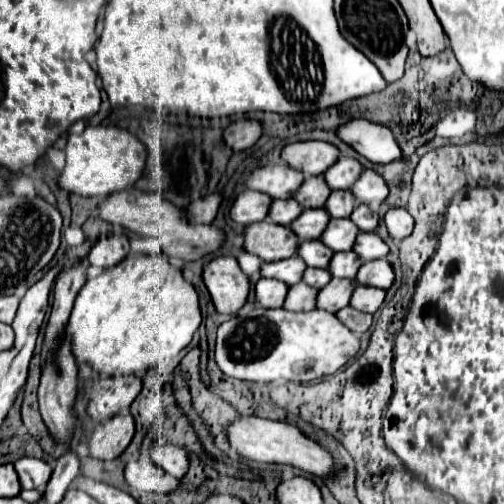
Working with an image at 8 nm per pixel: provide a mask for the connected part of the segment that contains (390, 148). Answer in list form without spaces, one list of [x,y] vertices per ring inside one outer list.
[[[364,118],[348,120],[348,124],[336,128],[336,136],[350,144],[358,154],[368,158],[370,162],[388,164],[392,160],[402,158],[394,134],[382,124],[372,124]]]

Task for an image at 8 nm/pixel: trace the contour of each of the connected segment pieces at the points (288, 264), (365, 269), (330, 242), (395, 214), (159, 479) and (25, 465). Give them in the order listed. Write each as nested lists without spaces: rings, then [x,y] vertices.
[[[292,256],[286,260],[278,260],[278,262],[264,262],[260,274],[264,278],[278,278],[286,282],[288,286],[292,286],[302,280],[304,268],[306,268],[304,260],[300,260],[300,256]]]
[[[386,258],[364,262],[362,268],[358,270],[356,280],[362,286],[376,286],[376,288],[388,290],[394,282],[394,268]]]
[[[340,218],[340,220],[330,220],[328,228],[322,234],[322,242],[332,248],[334,252],[342,250],[352,250],[352,244],[356,242],[360,230],[356,230],[356,224],[352,224],[350,218]]]
[[[390,208],[384,216],[386,220],[386,226],[388,226],[388,232],[390,236],[398,242],[406,236],[410,236],[412,228],[414,228],[414,220],[412,220],[412,214],[406,210],[406,208]]]
[[[130,462],[124,474],[126,474],[126,482],[134,486],[136,490],[146,490],[146,492],[156,492],[156,494],[170,494],[180,484],[180,478],[168,476],[164,470],[156,466],[146,466],[138,462]]]
[[[20,458],[16,464],[14,464],[18,476],[20,476],[20,484],[24,490],[44,490],[48,480],[50,480],[50,474],[52,474],[52,468],[44,462],[44,460],[38,460],[38,458]]]

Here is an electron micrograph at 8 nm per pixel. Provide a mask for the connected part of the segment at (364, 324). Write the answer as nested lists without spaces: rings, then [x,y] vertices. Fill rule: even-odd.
[[[352,306],[342,308],[340,312],[336,312],[336,316],[342,320],[342,324],[346,324],[356,334],[364,334],[370,328],[370,324],[372,324],[372,314],[360,312],[360,310],[352,308]]]

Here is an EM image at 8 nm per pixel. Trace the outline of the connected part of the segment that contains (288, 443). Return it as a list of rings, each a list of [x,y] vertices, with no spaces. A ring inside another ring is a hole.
[[[242,416],[236,422],[230,424],[230,444],[246,458],[258,460],[258,462],[276,462],[276,464],[290,464],[294,468],[300,468],[304,472],[310,472],[320,478],[328,478],[336,474],[336,464],[332,454],[320,446],[318,442],[310,440],[298,426],[286,424],[286,422],[274,422],[266,418],[256,416]]]

